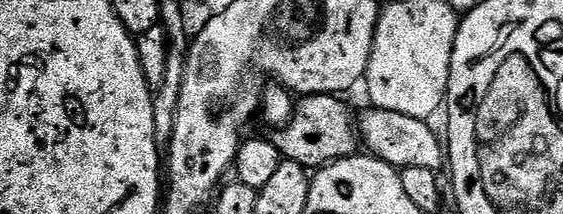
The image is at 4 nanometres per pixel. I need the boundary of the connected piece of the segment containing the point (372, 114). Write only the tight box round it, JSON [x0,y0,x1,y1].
[358,106,446,172]

